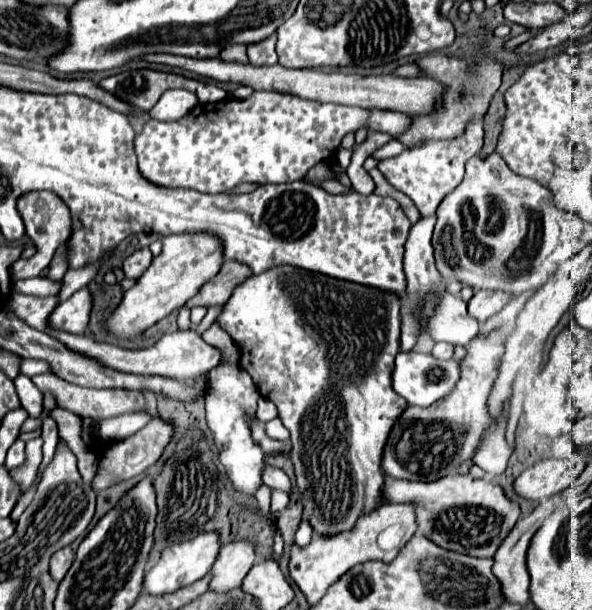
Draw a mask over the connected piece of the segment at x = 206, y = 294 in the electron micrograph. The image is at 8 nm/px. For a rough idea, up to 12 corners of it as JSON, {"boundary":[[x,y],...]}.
{"boundary":[[223,261],[185,307],[213,307],[227,301],[251,269]]}

